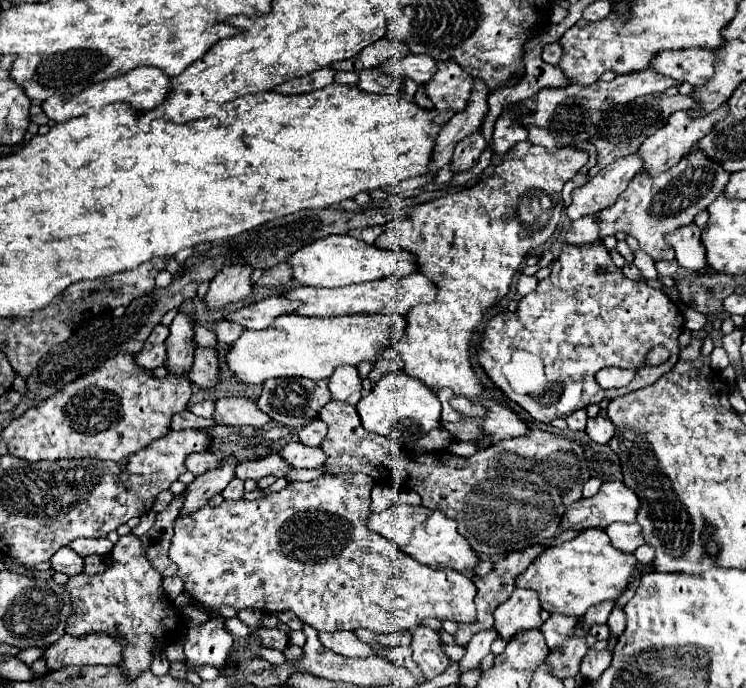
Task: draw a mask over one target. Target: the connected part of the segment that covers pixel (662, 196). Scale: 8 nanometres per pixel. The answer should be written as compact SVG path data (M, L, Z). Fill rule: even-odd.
M691 151L687 157L683 157L673 169L657 175L647 177L645 173L639 173L629 187L619 195L615 205L589 215L581 217L571 223L571 229L567 231L567 243L571 245L585 245L603 241L607 235L617 235L621 231L633 235L639 241L639 247L651 255L655 261L661 259L673 259L673 249L663 241L665 233L689 225L693 221L693 215L707 209L709 203L715 201L719 193L723 193L725 185L729 181L729 173L719 165L709 161L703 153Z

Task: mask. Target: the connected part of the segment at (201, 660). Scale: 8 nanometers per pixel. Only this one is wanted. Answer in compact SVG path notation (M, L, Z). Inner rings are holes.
M211 615L209 621L189 627L187 639L183 643L189 669L193 669L195 665L225 665L233 647L233 637L227 631L225 621L227 619L221 615Z

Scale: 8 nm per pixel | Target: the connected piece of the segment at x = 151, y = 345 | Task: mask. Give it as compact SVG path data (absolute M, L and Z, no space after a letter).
M157 325L151 333L151 337L145 341L143 349L135 355L135 363L143 369L155 369L161 367L165 361L165 339L167 339L167 331L159 331L165 329L165 325Z

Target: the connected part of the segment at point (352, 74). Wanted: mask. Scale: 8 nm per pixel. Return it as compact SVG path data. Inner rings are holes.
M337 71L334 80L341 84L357 86L359 77L356 74L358 74L356 71Z

